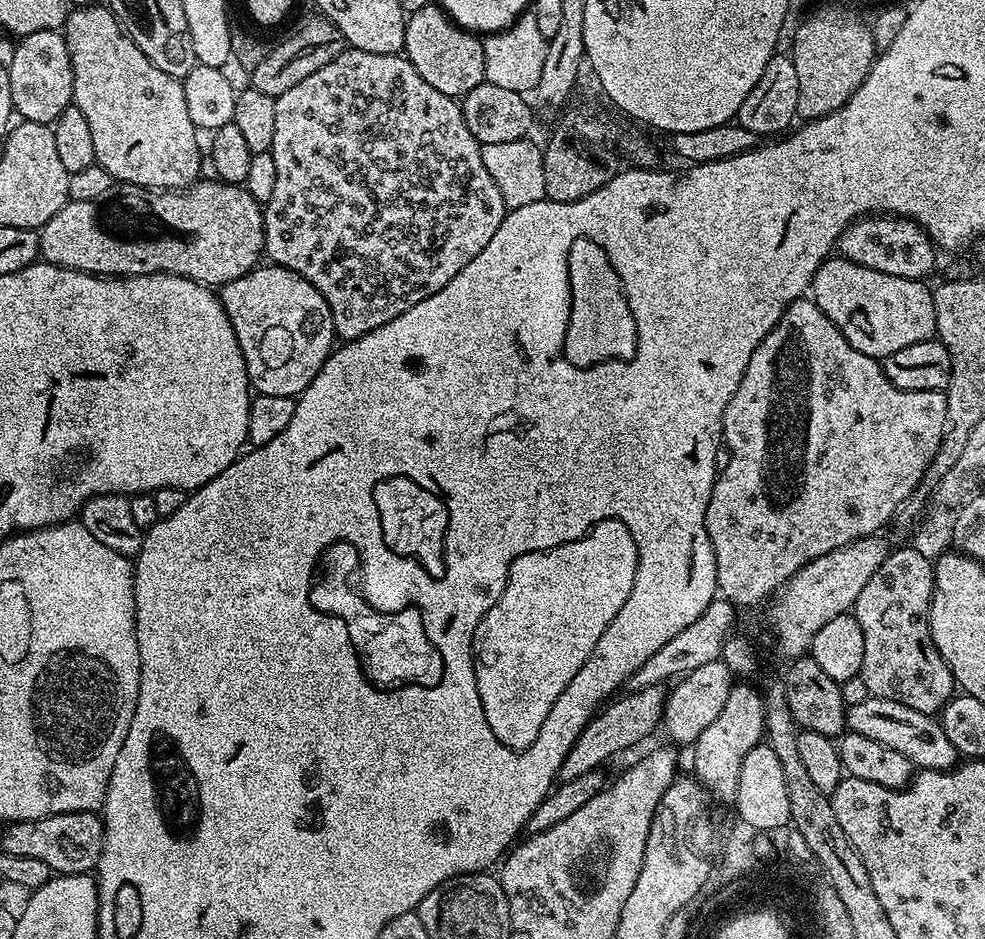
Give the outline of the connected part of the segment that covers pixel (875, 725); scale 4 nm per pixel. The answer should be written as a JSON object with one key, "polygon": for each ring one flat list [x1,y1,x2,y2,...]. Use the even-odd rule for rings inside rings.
{"polygon":[[868,695,866,702,847,706,846,728,848,732,862,734,862,738,874,738,874,742,882,742,882,746,890,750,898,750,898,754,905,756,920,770,929,768,946,772,958,763,958,753,954,746,950,746,950,738,946,738,946,730,942,730,939,719,922,710,902,706,902,702]]}

